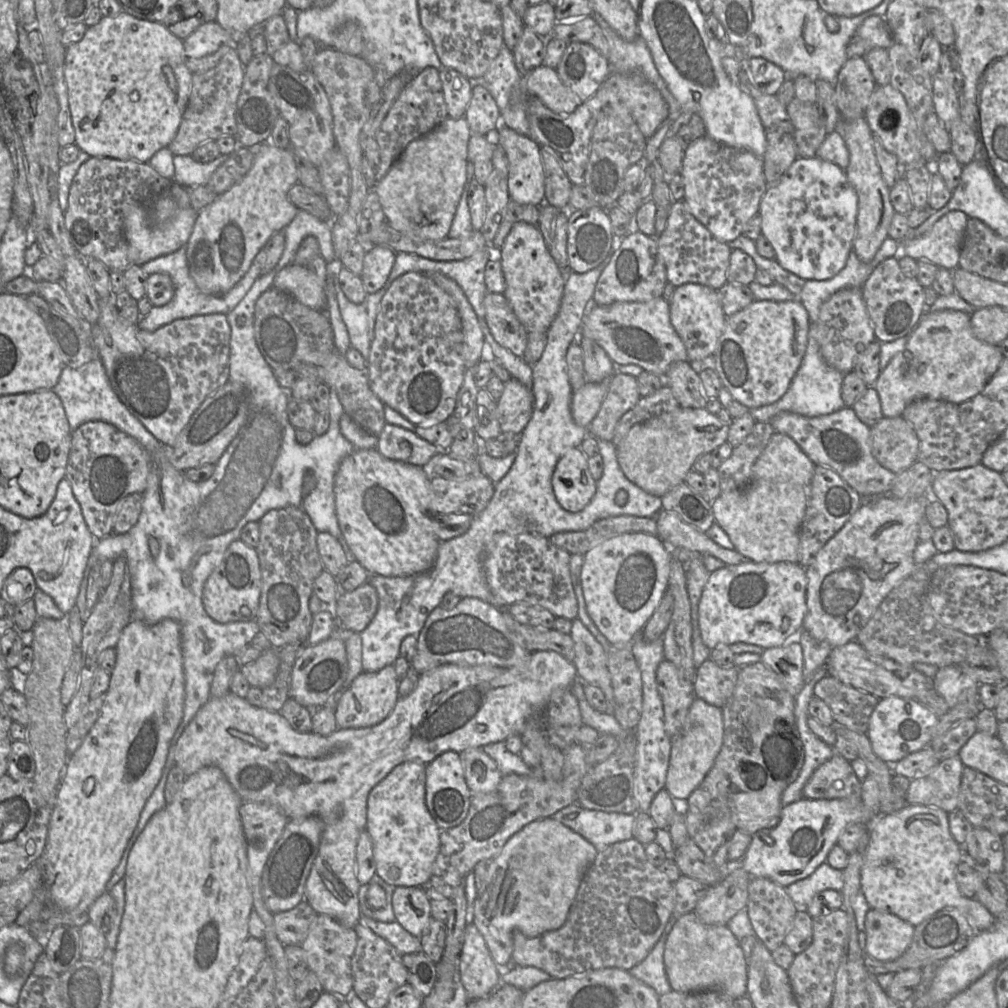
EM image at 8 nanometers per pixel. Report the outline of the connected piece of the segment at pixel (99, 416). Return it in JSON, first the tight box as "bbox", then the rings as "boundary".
{"bbox":[52,210,356,949],"boundary":[[[299,210],[284,228],[284,235],[285,248],[277,265],[269,273],[258,277],[244,298],[227,314],[231,328],[229,381],[244,385],[249,390],[250,402],[244,425],[215,464],[212,476],[205,482],[188,480],[184,472],[172,465],[169,460],[172,447],[157,440],[120,401],[99,357],[96,356],[78,368],[64,366],[57,384],[52,388],[63,403],[71,431],[85,422],[101,420],[135,438],[152,455],[153,461],[146,489],[142,494],[142,510],[137,523],[124,534],[111,533],[96,540],[90,558],[99,561],[114,561],[119,557],[126,559],[131,577],[133,618],[140,618],[147,624],[172,619],[180,626],[185,676],[183,718],[172,738],[161,778],[147,799],[119,864],[105,887],[104,893],[109,893],[114,900],[110,927],[105,933],[107,947],[111,949],[116,947],[124,912],[127,859],[147,822],[166,806],[164,788],[169,771],[175,765],[178,739],[198,710],[211,697],[210,688],[219,661],[225,656],[235,656],[241,649],[251,645],[253,637],[260,631],[254,620],[226,624],[212,620],[202,603],[203,586],[207,578],[221,561],[228,546],[240,538],[241,530],[248,522],[259,522],[268,511],[287,507],[302,509],[318,532],[331,534],[341,544],[348,560],[353,559],[339,528],[334,496],[334,478],[339,465],[356,450],[340,431],[343,407],[335,390],[330,390],[328,430],[323,435],[314,435],[307,445],[299,444],[295,438],[296,428],[290,424],[286,411],[290,395],[278,384],[274,370],[266,362],[255,340],[254,312],[258,298],[272,287],[277,273],[293,263],[301,242],[308,236],[314,236],[318,241],[319,254],[327,263],[326,314],[333,329],[335,347],[341,355],[345,355],[351,347],[333,285],[333,274],[337,275],[337,268],[341,264],[335,257],[331,222]]]}

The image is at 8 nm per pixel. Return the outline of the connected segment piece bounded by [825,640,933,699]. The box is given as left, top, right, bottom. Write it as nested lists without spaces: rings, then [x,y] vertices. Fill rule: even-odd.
[[[856,640],[831,650],[825,668],[828,676],[836,678],[845,685],[851,686],[878,699],[890,696],[917,699],[920,692],[932,689],[933,679],[915,670],[911,665],[902,665],[886,657],[869,653]]]

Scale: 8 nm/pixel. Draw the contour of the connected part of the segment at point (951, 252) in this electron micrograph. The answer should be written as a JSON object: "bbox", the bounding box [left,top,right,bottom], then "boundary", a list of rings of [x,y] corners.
{"bbox":[899,210,968,270],"boundary":[[[951,210],[939,218],[932,228],[913,239],[899,241],[899,255],[915,260],[928,260],[948,270],[959,266],[960,247],[968,216],[961,210]]]}

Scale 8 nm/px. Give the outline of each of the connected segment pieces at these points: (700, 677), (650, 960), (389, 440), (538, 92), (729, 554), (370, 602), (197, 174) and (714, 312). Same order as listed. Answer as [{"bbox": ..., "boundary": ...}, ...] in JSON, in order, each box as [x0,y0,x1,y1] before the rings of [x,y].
[{"bbox":[694,658,738,709],"boundary":[[[710,658],[705,660],[694,681],[696,697],[721,709],[733,694],[738,671],[738,667],[722,669]]]},{"bbox":[628,913,676,996],"boundary":[[[672,913],[663,933],[648,955],[628,970],[632,976],[653,988],[659,996],[671,991],[671,986],[665,972],[663,955],[665,942],[675,921],[676,916],[673,916]]]},{"bbox":[377,423,445,467],"boundary":[[[385,423],[383,430],[378,436],[377,450],[380,452],[381,455],[388,459],[405,462],[419,467],[424,467],[429,462],[429,460],[438,452],[445,451],[440,450],[435,445],[421,439],[419,436],[416,435],[415,432],[389,423]]]},{"bbox":[524,65,581,113],"boundary":[[[544,65],[524,77],[524,87],[555,113],[572,113],[581,104],[578,97],[563,84],[556,69]]]},{"bbox":[655,509,749,565],"boundary":[[[662,509],[655,516],[655,521],[657,535],[671,548],[672,555],[677,550],[688,550],[714,556],[726,565],[738,565],[749,561],[736,550],[728,550],[716,544],[705,533],[684,522],[675,512]]]},{"bbox":[334,581,377,633],"boundary":[[[367,581],[353,591],[340,592],[334,604],[335,619],[342,629],[361,633],[374,618],[377,608],[377,591]]]},{"bbox":[173,154,229,187],"boundary":[[[220,154],[208,163],[199,163],[191,155],[174,155],[173,181],[182,187],[206,185],[216,169],[228,159],[229,155]]]},{"bbox":[670,283,725,362],"boundary":[[[685,283],[675,288],[671,300],[670,322],[682,340],[687,362],[699,361],[713,354],[725,329],[725,315],[717,290],[698,283]]]}]

